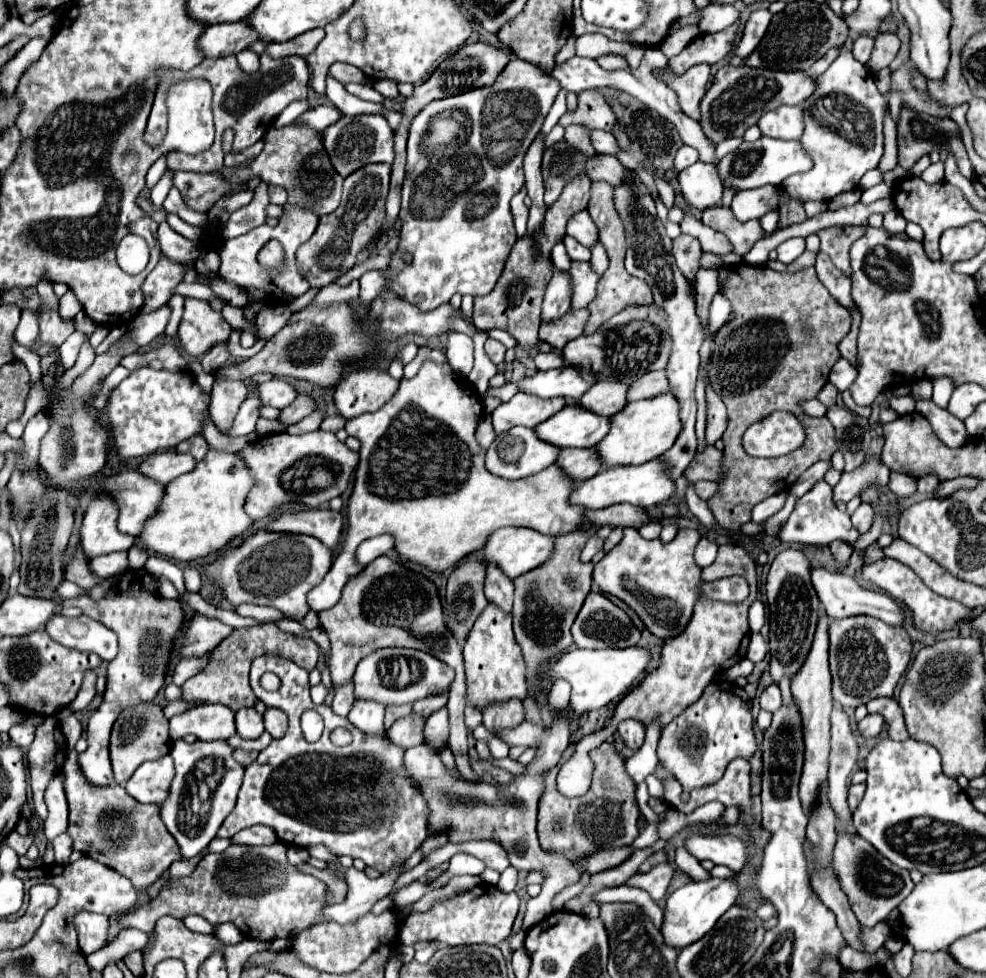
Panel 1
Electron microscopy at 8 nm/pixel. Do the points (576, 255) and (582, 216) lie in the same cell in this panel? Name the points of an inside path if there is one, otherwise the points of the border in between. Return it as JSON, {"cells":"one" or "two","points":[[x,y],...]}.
{"cells":"two","points":[[566,236],[574,237],[579,243],[581,243],[581,245],[584,245],[586,248],[589,248],[591,250]]}

